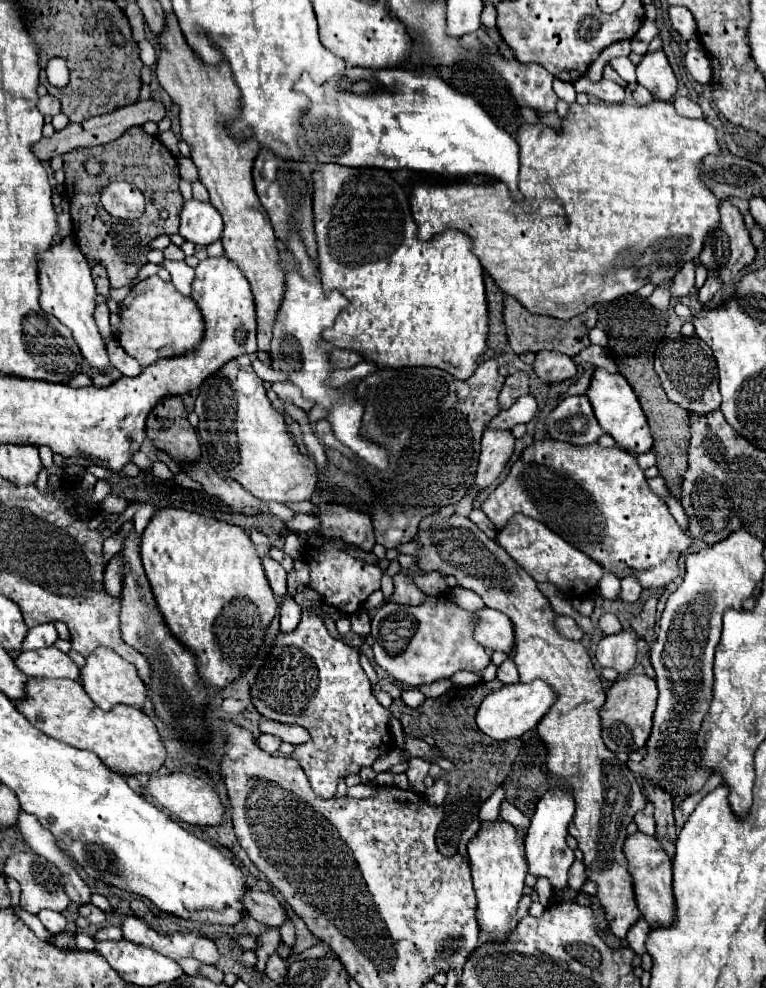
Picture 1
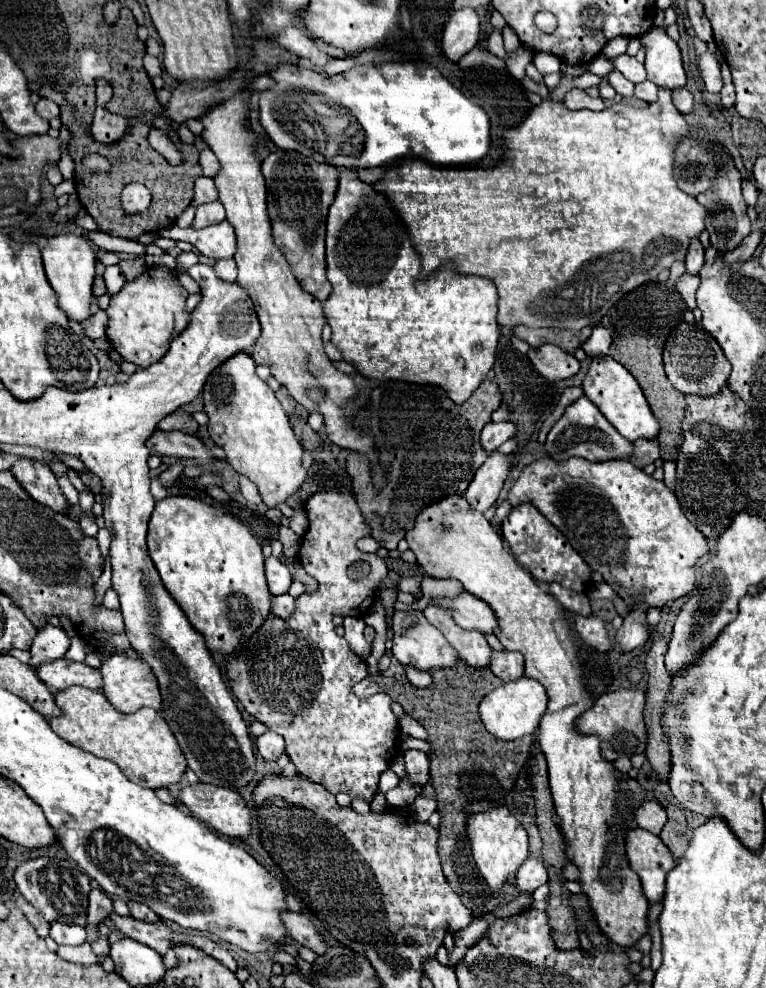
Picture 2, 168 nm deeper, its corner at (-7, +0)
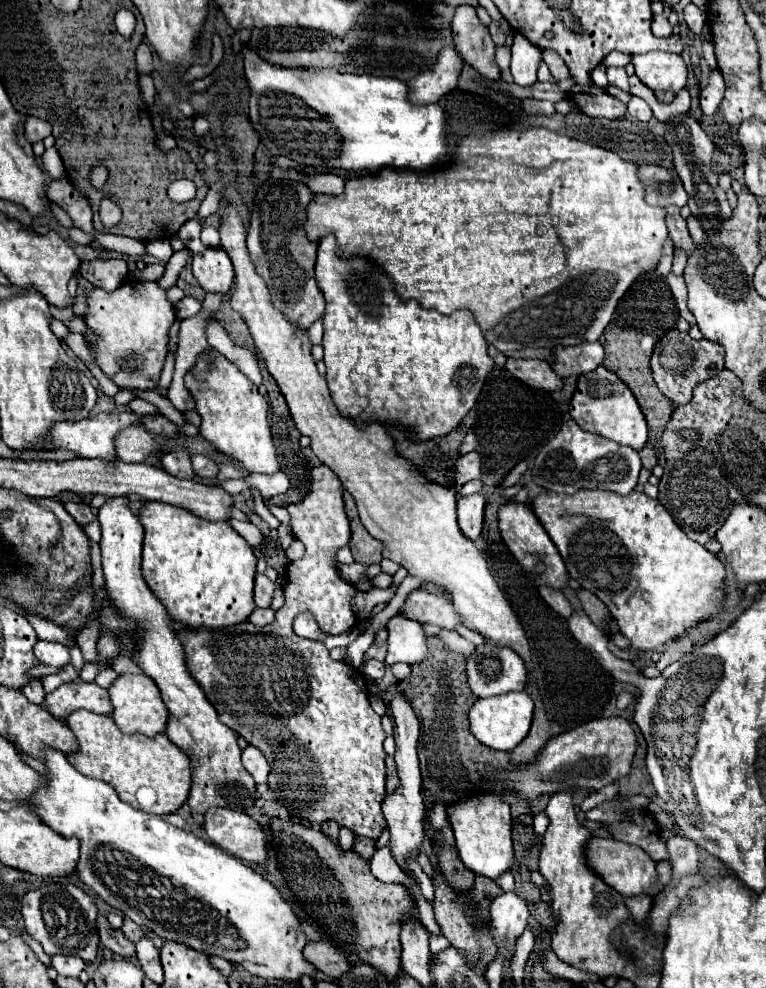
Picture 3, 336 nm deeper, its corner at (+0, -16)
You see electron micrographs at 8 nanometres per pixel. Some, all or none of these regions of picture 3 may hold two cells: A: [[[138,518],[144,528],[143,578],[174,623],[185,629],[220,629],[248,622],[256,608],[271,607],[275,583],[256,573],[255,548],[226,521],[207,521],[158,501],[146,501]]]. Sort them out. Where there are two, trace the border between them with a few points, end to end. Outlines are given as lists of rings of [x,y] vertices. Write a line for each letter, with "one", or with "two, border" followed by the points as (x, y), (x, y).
A: two, border (256, 573), (253, 580), (253, 603), (256, 607)

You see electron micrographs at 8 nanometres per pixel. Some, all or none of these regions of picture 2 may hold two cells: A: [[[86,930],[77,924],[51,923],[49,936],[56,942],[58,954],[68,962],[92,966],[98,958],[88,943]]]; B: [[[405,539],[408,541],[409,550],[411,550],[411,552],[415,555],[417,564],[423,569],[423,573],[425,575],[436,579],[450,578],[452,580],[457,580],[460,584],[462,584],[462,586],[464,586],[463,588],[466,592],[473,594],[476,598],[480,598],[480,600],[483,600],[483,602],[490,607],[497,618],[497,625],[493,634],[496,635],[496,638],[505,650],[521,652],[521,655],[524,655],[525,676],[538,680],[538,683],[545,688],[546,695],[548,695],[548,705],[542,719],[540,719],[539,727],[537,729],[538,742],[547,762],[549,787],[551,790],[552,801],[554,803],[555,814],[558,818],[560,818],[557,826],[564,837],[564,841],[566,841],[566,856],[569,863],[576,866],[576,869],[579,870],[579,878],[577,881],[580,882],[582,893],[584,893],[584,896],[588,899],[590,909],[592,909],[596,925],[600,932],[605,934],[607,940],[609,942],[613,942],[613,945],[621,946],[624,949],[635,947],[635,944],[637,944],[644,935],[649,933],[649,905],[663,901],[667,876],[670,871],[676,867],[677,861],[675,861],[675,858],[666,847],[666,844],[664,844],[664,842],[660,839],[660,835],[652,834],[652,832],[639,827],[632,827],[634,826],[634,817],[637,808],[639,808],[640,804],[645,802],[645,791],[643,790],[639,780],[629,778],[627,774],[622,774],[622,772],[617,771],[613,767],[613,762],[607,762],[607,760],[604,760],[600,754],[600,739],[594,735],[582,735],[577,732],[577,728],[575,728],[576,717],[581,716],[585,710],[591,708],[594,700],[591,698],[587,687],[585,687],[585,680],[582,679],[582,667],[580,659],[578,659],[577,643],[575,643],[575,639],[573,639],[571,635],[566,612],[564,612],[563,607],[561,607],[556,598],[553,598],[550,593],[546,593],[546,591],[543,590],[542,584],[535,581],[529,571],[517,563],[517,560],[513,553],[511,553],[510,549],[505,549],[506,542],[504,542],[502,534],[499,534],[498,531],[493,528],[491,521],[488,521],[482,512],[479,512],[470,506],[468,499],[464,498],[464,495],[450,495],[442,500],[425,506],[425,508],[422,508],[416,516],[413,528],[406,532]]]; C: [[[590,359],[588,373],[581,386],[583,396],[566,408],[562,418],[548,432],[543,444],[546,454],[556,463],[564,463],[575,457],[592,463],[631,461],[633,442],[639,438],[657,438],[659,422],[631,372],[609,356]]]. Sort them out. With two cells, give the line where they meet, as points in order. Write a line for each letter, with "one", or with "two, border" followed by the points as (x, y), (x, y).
A: two, border (86, 941), (77, 945), (61, 945), (59, 947)
B: two, border (633, 827), (625, 833), (624, 837), (627, 864), (637, 875), (645, 898), (650, 903)
C: two, border (583, 396), (587, 397), (613, 426), (632, 443)

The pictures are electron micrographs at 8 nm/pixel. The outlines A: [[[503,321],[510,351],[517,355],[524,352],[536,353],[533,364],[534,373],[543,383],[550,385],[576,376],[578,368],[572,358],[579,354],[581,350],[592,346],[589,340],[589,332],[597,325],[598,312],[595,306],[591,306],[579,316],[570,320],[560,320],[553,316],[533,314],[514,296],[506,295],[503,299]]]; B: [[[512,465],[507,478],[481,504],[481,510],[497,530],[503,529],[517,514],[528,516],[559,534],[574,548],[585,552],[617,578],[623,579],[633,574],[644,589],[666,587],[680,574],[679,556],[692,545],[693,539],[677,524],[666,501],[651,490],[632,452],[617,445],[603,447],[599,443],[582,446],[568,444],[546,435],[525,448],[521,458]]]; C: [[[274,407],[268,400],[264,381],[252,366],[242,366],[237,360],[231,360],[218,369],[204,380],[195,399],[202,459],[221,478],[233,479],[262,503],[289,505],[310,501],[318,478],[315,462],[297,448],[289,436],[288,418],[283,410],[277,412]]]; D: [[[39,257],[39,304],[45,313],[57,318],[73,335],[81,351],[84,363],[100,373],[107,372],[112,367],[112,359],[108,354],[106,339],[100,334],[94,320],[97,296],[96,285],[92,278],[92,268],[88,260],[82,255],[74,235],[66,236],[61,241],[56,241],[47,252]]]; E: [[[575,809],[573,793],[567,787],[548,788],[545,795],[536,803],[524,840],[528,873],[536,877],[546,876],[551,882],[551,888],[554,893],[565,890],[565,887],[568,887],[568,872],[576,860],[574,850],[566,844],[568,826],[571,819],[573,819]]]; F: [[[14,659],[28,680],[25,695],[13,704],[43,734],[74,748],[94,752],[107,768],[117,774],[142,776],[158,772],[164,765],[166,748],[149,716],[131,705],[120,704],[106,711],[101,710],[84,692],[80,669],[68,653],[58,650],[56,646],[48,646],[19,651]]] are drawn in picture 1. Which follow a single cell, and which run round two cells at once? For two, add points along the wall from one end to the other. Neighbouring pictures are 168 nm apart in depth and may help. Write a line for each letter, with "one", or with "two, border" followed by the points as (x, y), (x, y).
A: two, border (536, 353), (545, 349), (556, 350), (566, 354), (571, 359)
B: one
C: one
D: one
E: one
F: two, border (28, 677), (57, 677), (77, 679), (79, 681)

